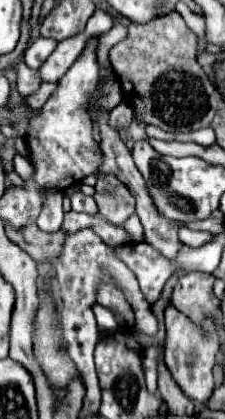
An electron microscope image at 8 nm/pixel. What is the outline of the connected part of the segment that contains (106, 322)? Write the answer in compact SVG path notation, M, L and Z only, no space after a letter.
M98 303L94 305L94 315L96 315L96 321L98 321L100 329L116 329L118 327L114 315L108 309L104 309L102 305L98 305Z

